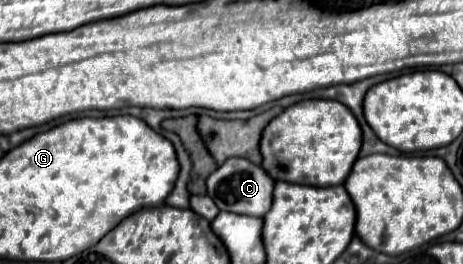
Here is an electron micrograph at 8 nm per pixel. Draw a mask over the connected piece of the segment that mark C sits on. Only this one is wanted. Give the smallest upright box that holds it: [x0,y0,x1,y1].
[206,157,276,217]

